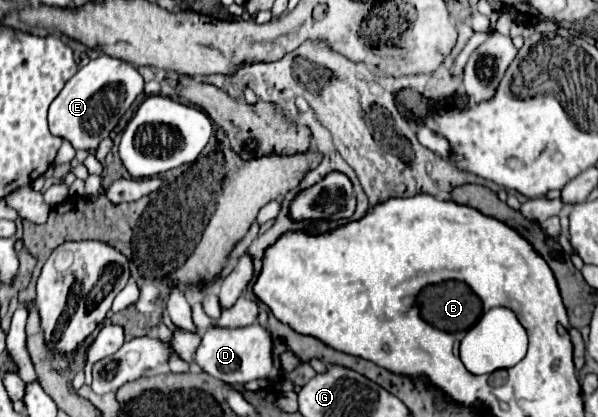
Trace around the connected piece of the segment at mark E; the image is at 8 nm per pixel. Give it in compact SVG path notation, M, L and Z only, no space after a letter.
M100 54L98 58L82 66L68 80L62 92L50 104L50 110L48 110L50 132L54 136L60 136L72 142L76 150L96 150L98 144L104 138L108 138L110 132L116 128L122 114L142 94L142 88L144 88L144 78L136 70L136 66L120 58Z

